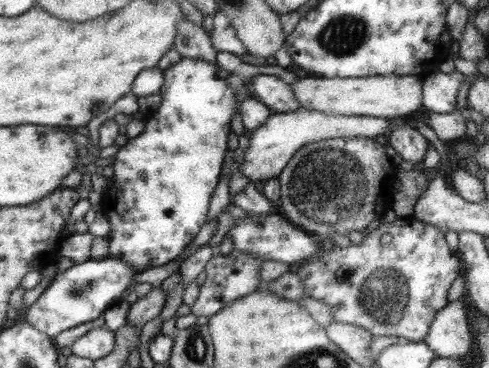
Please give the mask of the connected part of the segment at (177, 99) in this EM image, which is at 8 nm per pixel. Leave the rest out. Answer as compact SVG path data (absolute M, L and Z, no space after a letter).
M187 57L180 58L174 65L163 69L163 86L160 88L159 94L162 97L160 106L154 112L146 116L146 126L144 130L136 137L129 139L126 144L121 147L116 155L113 163L113 180L106 187L103 192L101 201L102 206L100 212L104 217L108 218L110 222L111 232L108 235L108 251L110 251L109 258L118 259L118 261L126 261L128 264L132 264L134 269L138 269L139 272L159 267L160 265L168 264L170 261L174 261L180 255L184 253L187 246L194 241L194 237L200 227L204 225L206 217L208 217L208 207L210 207L210 199L216 185L218 185L221 179L222 165L224 165L224 157L228 148L228 135L230 135L230 121L236 113L239 112L239 101L235 94L235 91L228 83L228 80L220 78L218 76L219 65L214 62L207 62L199 59L190 59Z

